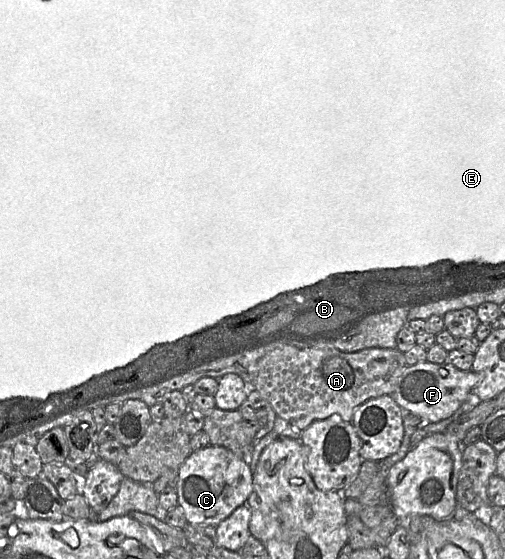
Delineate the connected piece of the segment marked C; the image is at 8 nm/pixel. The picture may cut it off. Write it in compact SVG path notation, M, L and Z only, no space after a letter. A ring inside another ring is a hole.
M210 445L191 452L178 470L174 488L187 522L216 527L235 509L247 504L253 491L253 474L249 464L224 447Z

